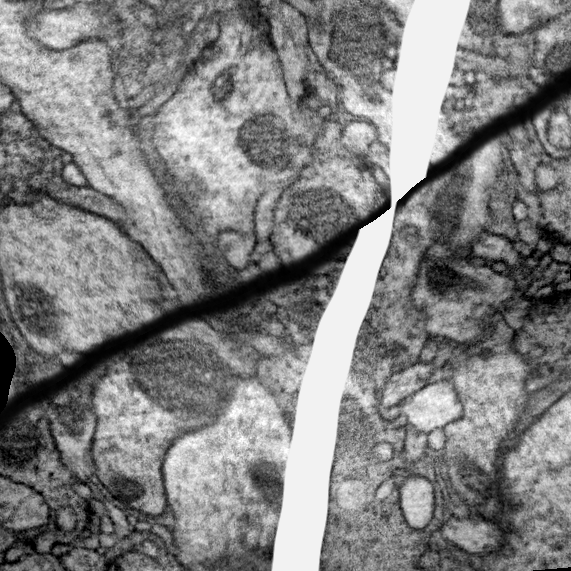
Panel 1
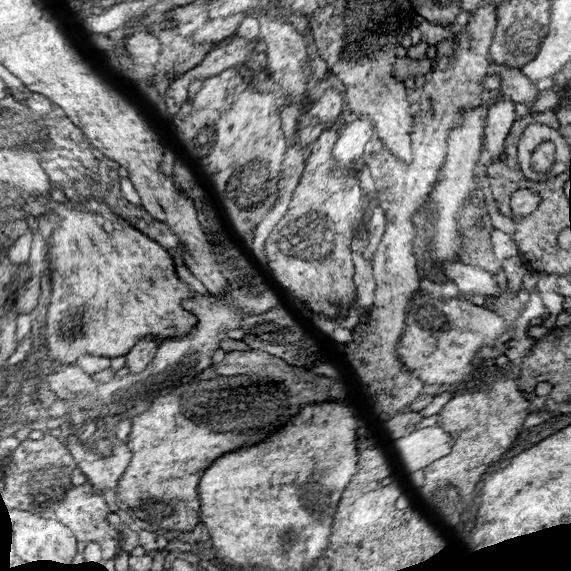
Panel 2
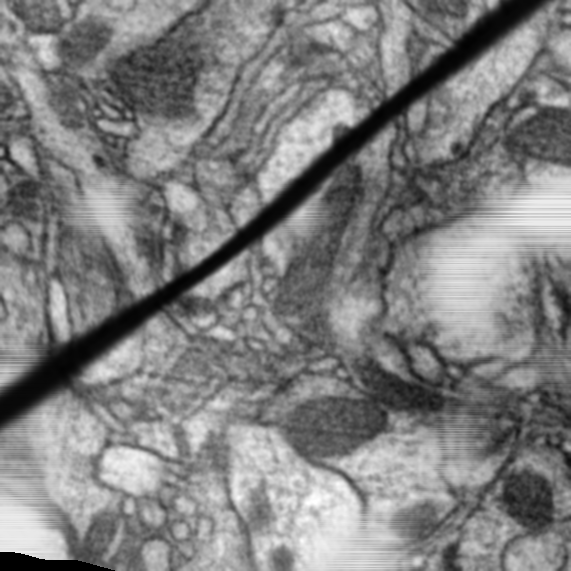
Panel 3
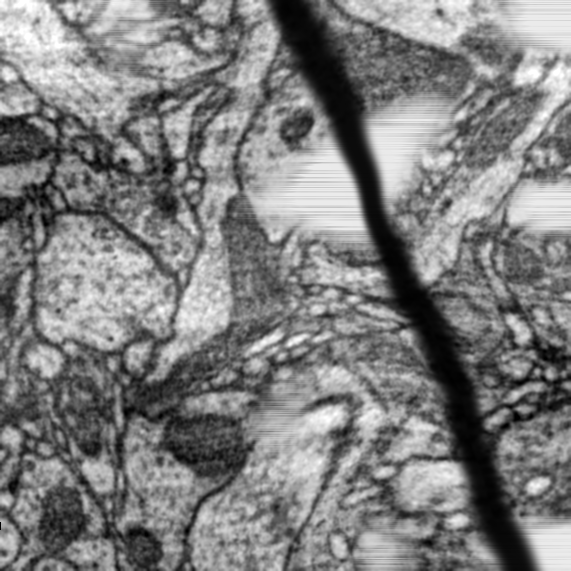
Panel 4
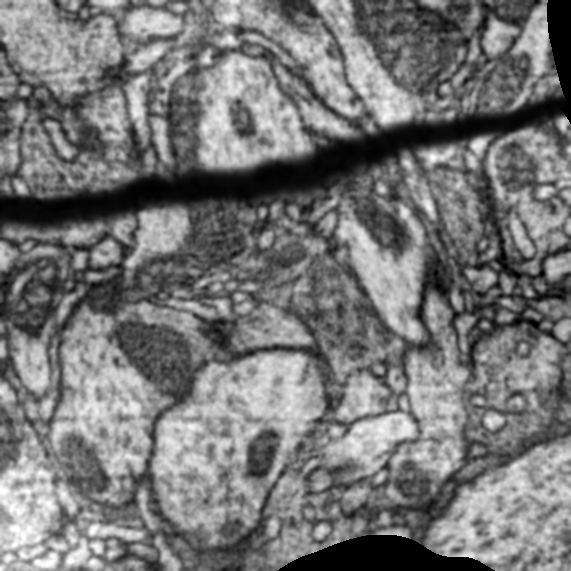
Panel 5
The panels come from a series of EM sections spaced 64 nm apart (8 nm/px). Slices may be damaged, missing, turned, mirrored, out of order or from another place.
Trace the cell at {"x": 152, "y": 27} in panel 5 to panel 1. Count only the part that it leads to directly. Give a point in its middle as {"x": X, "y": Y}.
{"x": 57, "y": 30}

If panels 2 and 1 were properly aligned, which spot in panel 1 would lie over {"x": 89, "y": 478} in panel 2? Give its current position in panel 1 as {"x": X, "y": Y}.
{"x": 58, "y": 443}

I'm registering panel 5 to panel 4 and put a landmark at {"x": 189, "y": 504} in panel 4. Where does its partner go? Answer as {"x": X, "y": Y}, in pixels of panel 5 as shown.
{"x": 140, "y": 424}

